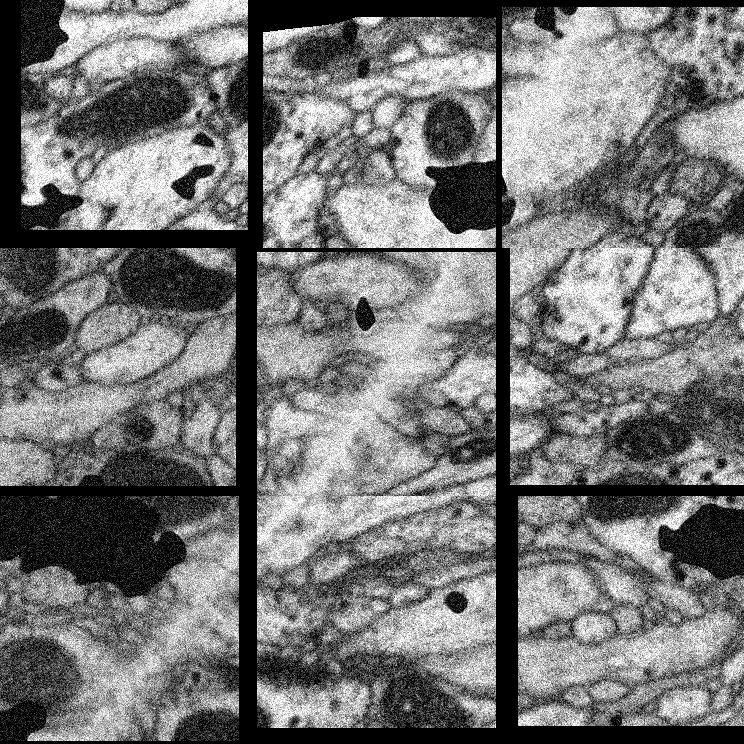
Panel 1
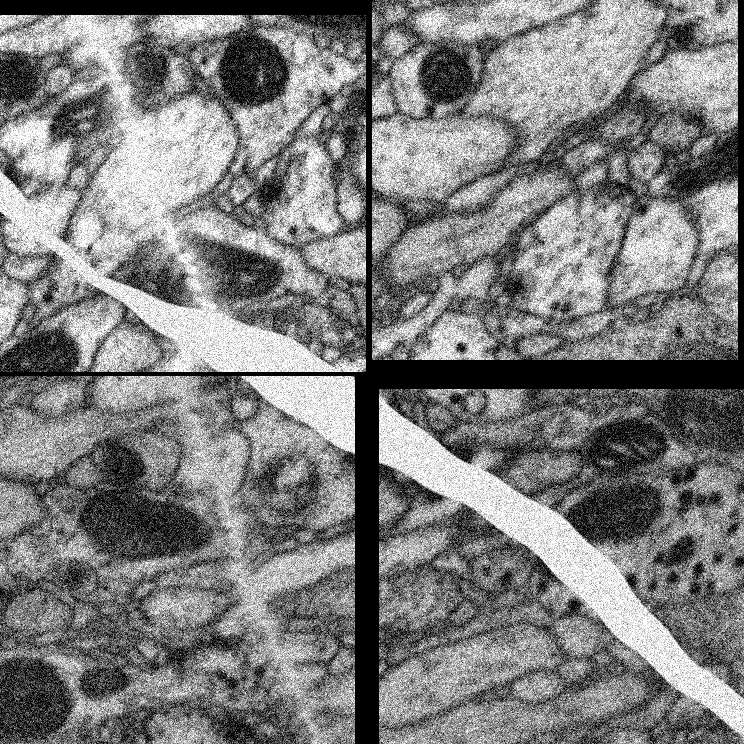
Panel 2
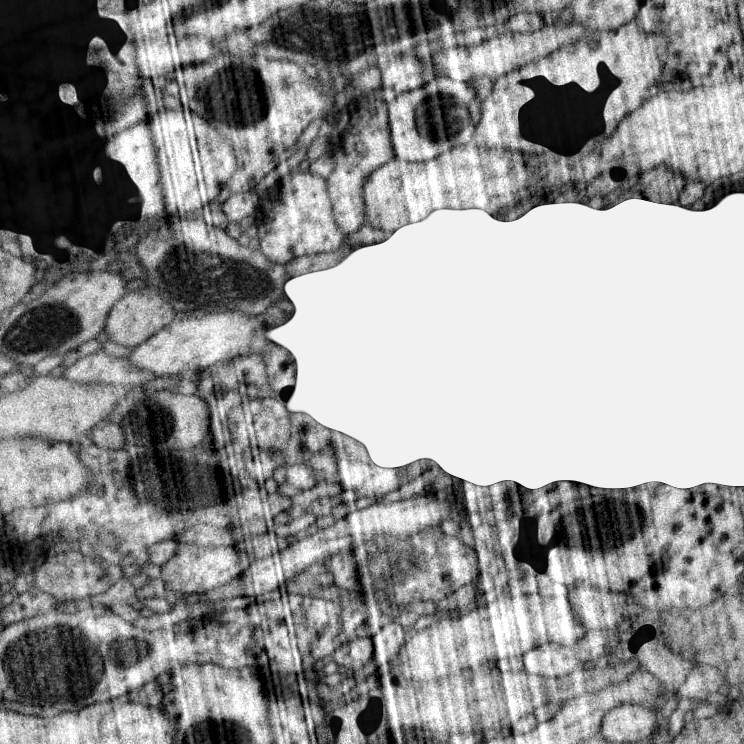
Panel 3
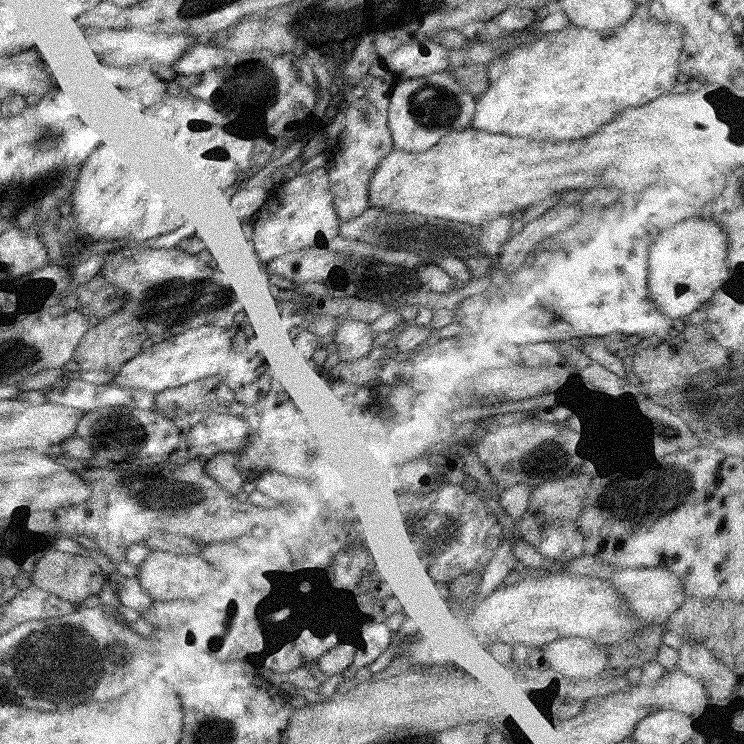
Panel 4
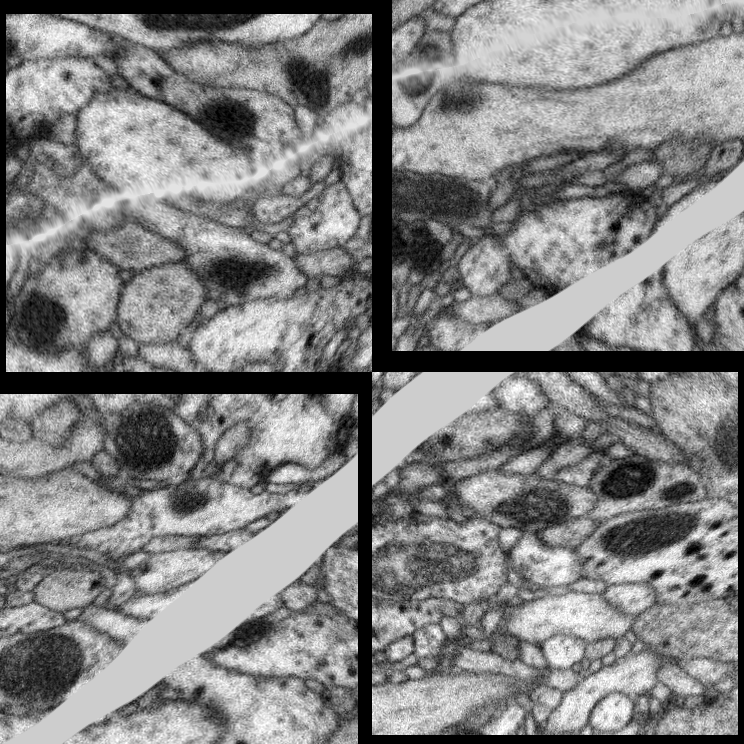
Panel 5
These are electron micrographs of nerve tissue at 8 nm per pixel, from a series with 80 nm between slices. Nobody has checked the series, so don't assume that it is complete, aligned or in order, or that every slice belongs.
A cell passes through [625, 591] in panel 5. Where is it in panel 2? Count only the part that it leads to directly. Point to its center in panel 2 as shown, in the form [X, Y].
[577, 638]

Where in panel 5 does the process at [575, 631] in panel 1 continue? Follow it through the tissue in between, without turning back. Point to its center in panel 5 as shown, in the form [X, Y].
[560, 652]

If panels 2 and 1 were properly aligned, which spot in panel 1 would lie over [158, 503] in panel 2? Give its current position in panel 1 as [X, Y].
[166, 462]

